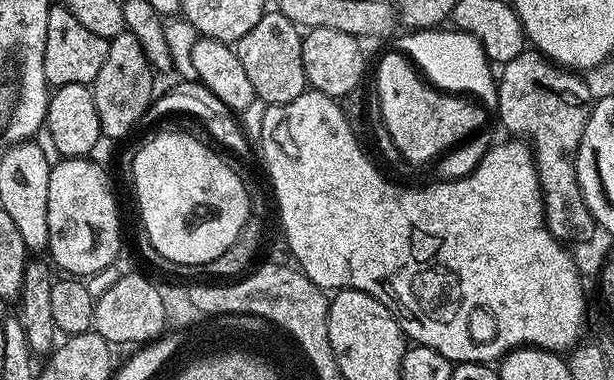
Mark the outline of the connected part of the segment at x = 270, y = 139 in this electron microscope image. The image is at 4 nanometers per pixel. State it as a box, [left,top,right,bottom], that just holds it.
[260,90,586,364]

